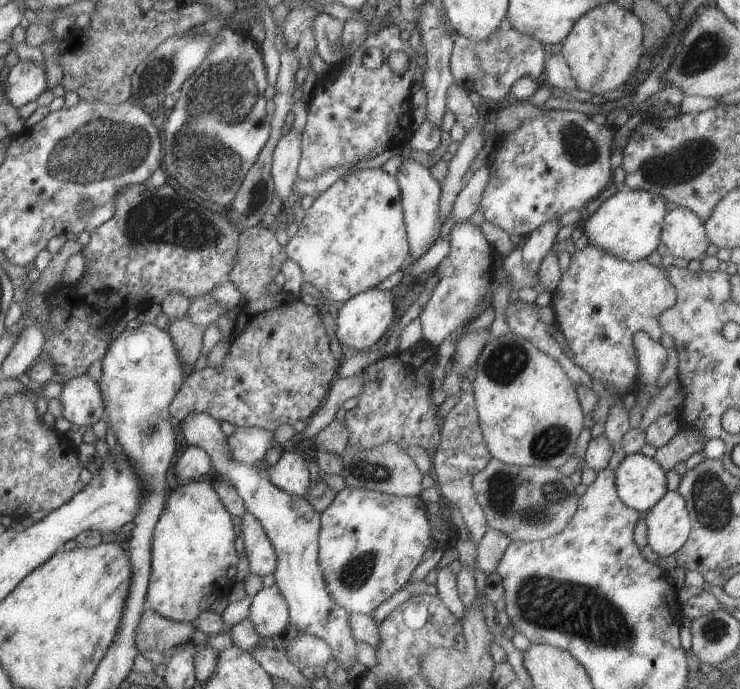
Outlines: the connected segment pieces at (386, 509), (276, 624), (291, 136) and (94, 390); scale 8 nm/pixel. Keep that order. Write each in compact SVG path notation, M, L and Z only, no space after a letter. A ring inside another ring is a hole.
M347 485L334 494L329 506L320 512L317 560L325 588L337 606L348 613L369 615L383 600L407 584L432 541L426 507L419 495L400 497Z
M275 585L262 587L249 605L248 619L264 641L279 634L288 622L288 606Z
M289 129L277 141L272 152L272 165L270 168L274 194L283 202L293 192L291 186L296 178L296 170L300 159L301 131Z
M87 374L62 383L58 400L63 418L77 426L90 427L98 420L105 420L100 388Z

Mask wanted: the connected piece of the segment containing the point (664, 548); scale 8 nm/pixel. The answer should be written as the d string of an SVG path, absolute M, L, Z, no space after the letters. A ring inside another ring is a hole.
M667 491L646 513L647 545L659 557L676 553L692 527L685 499L677 491Z

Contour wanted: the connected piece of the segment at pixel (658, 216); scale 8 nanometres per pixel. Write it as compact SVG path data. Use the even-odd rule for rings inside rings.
M621 189L605 199L584 222L582 234L587 244L599 247L622 261L645 259L659 246L666 200L642 190Z

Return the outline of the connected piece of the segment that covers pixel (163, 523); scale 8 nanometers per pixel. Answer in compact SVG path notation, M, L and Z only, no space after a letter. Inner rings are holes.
M203 480L188 481L170 492L152 532L145 607L180 623L191 623L199 613L209 611L215 601L227 596L237 581L235 575L239 556L233 549L234 538L231 515L221 504L212 485Z

